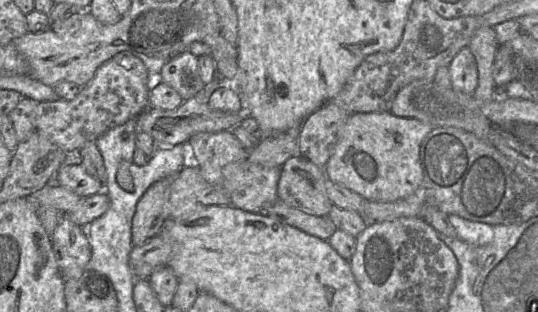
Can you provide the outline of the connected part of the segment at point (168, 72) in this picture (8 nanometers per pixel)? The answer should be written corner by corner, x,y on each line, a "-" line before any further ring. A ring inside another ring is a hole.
185,51
164,64
158,79
172,87
187,100
196,96
205,86
198,69
198,58

